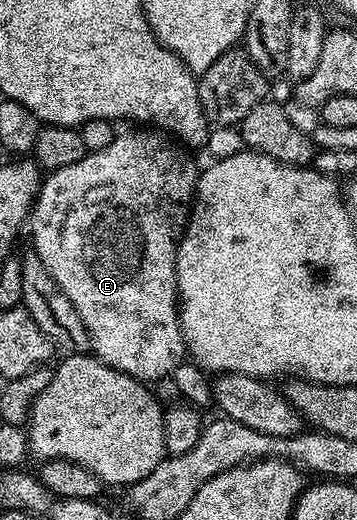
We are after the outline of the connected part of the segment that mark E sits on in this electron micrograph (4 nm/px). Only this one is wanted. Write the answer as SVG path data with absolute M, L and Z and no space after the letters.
M144 131L148 133L121 132L110 143L110 147L103 151L85 152L78 163L70 163L70 167L53 169L43 178L40 193L36 197L35 205L30 216L30 229L32 227L32 241L34 252L40 256L42 263L54 275L58 287L74 303L78 315L82 315L82 323L86 323L88 334L92 340L91 352L100 360L105 361L112 369L135 377L137 381L153 383L159 377L171 378L175 368L185 360L186 350L184 336L180 330L180 310L176 295L176 249L180 246L180 234L188 226L188 214L192 212L192 203L196 195L196 178L198 168L192 162L187 148L181 147L171 136L160 131Z

